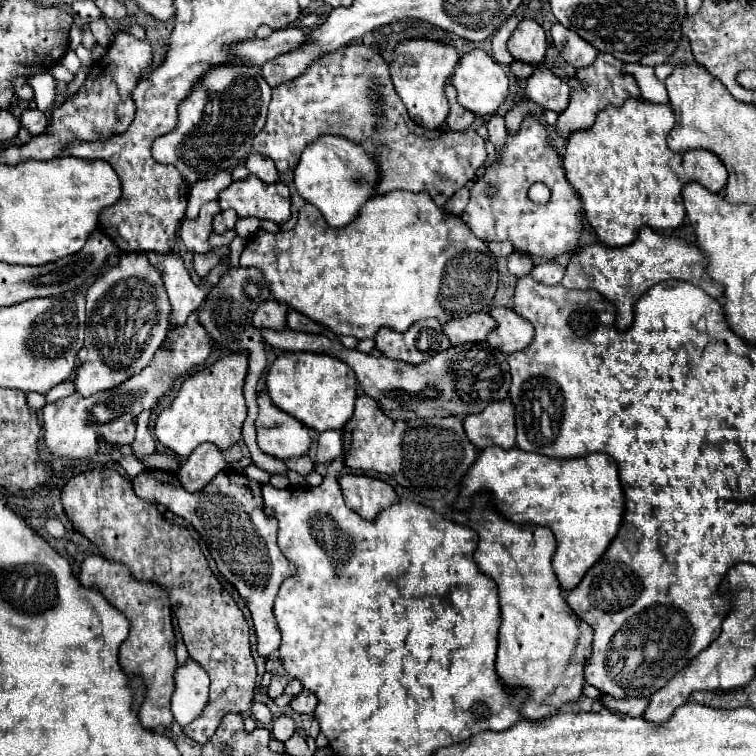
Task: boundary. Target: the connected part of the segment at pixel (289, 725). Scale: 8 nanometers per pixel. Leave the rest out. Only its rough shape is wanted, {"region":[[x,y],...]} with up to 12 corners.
{"region":[[277,717],[271,729],[273,737],[285,743],[295,733],[291,717]]}

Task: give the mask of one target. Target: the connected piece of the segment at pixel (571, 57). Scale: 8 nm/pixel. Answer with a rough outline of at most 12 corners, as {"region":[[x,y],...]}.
{"region":[[553,25],[555,49],[569,67],[583,69],[597,49],[575,31]]}

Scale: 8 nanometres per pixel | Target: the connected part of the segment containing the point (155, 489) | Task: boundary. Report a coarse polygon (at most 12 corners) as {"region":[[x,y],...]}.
{"region":[[147,469],[133,489],[187,519],[247,601],[257,653],[281,645],[273,601],[295,569],[261,485],[229,469],[189,493]]}

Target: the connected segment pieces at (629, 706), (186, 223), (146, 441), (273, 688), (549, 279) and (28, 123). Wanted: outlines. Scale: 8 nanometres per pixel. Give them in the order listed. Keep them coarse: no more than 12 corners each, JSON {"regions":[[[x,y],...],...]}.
{"regions":[[[609,695],[599,697],[603,707],[641,717],[645,699],[611,699]],[[209,201],[197,219],[183,219],[179,237],[193,253],[209,253],[219,203]],[[149,411],[137,417],[137,437],[131,449],[137,459],[155,453],[155,439],[147,429]],[[271,675],[267,695],[271,699],[283,695],[287,679]],[[541,261],[531,277],[545,285],[561,283],[565,269],[559,261]],[[25,109],[21,125],[33,135],[47,129],[47,115],[39,109]]]}

